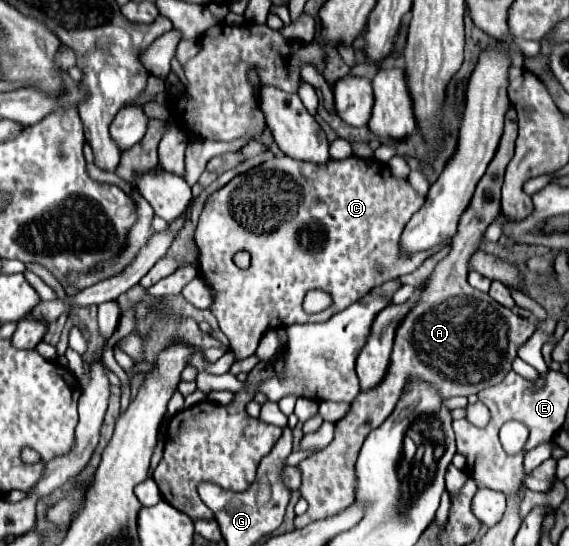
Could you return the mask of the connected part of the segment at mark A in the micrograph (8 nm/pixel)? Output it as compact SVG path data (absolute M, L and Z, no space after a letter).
M511 106L505 114L505 130L491 160L485 176L475 188L469 210L461 216L457 238L451 242L451 252L443 258L433 274L427 278L419 302L413 310L401 320L395 332L395 346L391 352L391 362L385 378L369 390L361 390L351 402L349 412L335 424L333 442L313 456L299 462L301 470L301 496L309 502L305 514L295 516L295 528L305 528L311 522L325 520L339 514L353 504L353 486L355 486L355 460L363 446L363 440L371 430L381 426L389 414L395 410L405 384L411 378L433 384L441 398L451 396L469 396L477 394L487 386L495 386L511 370L511 362L517 356L517 348L525 344L535 332L535 324L527 318L517 316L513 310L495 302L489 294L475 290L467 282L469 260L477 252L479 240L483 238L485 228L501 212L499 196L503 186L503 176L509 160L513 158L513 148L517 140L517 112Z

